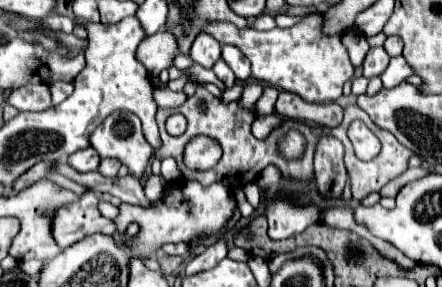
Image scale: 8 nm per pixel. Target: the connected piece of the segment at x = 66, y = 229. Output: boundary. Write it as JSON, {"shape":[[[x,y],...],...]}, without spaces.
{"shape":[[[87,189],[77,203],[69,203],[55,211],[51,235],[61,249],[93,233],[105,233],[105,235],[117,233],[115,223],[101,215],[99,201],[101,201],[99,193]]]}

